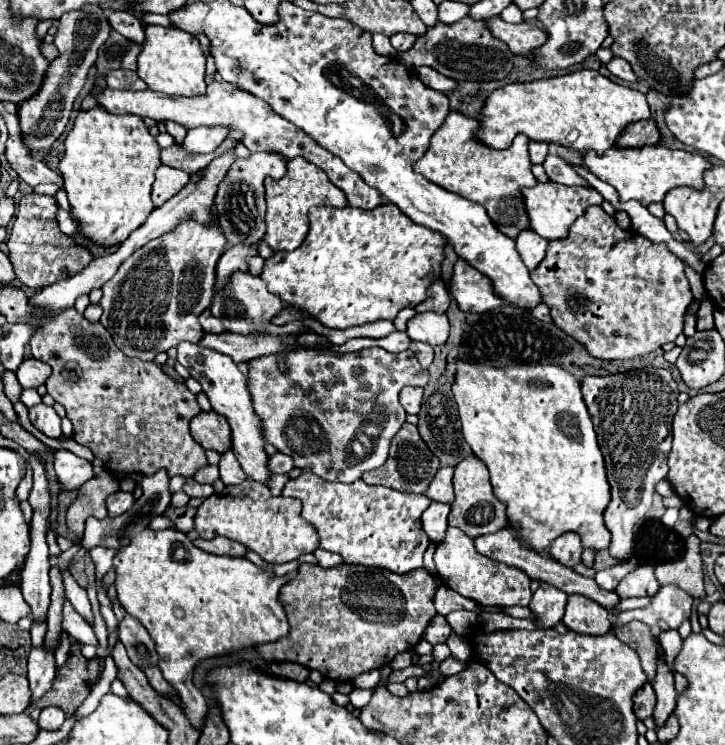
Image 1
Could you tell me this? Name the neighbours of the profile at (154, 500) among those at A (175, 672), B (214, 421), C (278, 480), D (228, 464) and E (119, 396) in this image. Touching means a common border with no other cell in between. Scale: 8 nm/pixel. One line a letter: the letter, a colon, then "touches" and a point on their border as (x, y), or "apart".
A: touches (131, 538)
B: apart
C: apart
D: apart
E: touches (160, 469)

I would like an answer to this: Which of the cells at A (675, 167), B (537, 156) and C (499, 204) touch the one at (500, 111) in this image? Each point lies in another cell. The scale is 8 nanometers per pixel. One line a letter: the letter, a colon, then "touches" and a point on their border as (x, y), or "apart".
A: touches (619, 146)
B: touches (539, 141)
C: touches (493, 146)

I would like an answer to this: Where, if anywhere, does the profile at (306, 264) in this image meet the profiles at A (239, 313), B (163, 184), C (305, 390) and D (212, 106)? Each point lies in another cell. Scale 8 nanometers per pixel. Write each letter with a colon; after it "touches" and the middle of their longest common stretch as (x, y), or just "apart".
A: touches (271, 292)
B: apart
C: apart
D: touches (364, 209)

